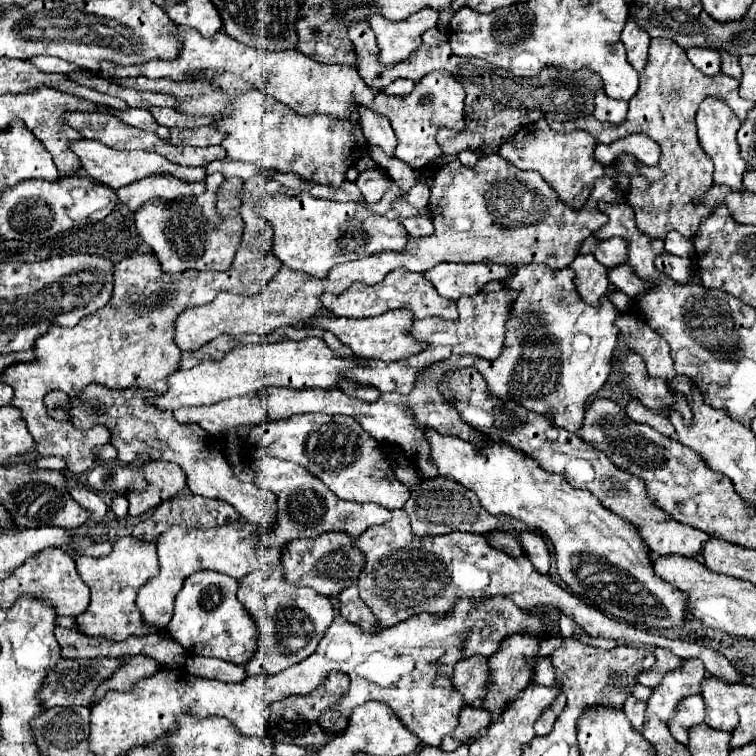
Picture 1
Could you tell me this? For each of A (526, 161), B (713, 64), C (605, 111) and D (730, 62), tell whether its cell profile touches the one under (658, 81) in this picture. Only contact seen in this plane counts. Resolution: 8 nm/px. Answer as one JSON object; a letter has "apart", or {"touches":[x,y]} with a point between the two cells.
{"A":{"touches":[589,133]},"B":{"touches":[699,69]},"C":{"touches":[609,122]},"D":{"touches":[730,76]}}

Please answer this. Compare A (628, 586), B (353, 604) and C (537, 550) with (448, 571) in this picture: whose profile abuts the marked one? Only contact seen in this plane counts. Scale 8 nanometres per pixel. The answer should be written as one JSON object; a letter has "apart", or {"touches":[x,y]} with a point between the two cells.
{"A":{"touches":[600,609]},"B":{"touches":[368,607]},"C":{"touches":[534,566]}}

